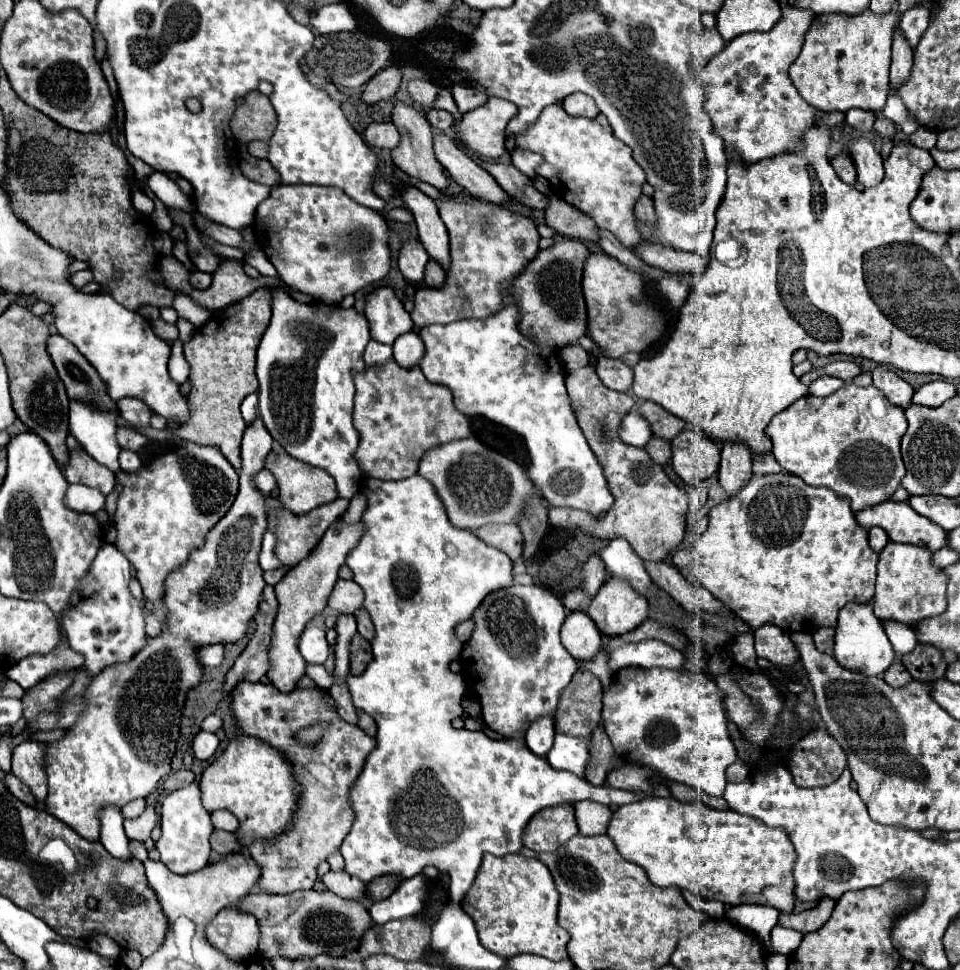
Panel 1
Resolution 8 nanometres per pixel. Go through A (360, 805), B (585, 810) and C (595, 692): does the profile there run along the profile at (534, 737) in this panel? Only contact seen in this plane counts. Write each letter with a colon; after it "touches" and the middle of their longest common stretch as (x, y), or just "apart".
A: touches (532, 751)
B: apart
C: touches (554, 723)

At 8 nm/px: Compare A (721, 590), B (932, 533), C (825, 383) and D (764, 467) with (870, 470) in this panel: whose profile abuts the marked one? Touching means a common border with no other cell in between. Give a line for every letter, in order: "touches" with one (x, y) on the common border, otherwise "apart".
A: touches (821, 486)
B: touches (872, 505)
C: touches (825, 395)
D: touches (776, 461)

